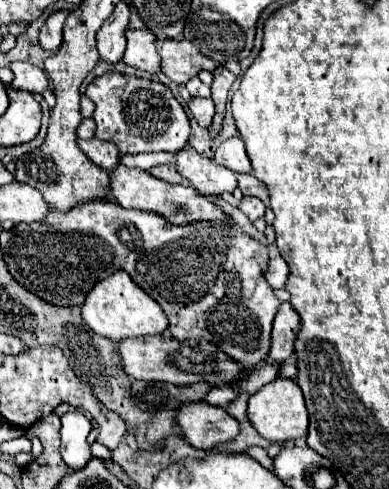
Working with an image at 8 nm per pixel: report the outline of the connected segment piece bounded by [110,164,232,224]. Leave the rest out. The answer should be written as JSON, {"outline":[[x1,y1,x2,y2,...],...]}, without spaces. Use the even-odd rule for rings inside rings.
{"outline":[[118,164,110,172,110,192,122,208,138,208,138,210,152,210,162,214,172,224,190,224,198,220,214,220,214,222,232,222,218,206,214,206,206,196,198,194,192,186,174,186,166,184,164,180,154,178,150,172,140,168,126,168]]}

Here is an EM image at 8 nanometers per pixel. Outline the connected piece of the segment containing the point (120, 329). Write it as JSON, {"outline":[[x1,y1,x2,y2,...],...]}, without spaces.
{"outline":[[116,272,108,276,106,280,98,282,84,306,82,306,82,318,84,322,100,336,106,336,114,342,122,338,136,338,136,336,148,336,148,334,162,334,168,328,168,318,164,316,160,304,152,300,144,290,140,290,128,272]]}

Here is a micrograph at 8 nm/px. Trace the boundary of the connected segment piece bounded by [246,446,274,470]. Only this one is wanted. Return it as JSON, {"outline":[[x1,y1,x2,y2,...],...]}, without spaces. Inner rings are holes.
{"outline":[[252,446,252,448,248,448,246,450,252,458,256,458,264,468,268,468,268,470,272,470,274,466,272,466,272,458,266,454,266,450,264,448,258,448,258,446]]}

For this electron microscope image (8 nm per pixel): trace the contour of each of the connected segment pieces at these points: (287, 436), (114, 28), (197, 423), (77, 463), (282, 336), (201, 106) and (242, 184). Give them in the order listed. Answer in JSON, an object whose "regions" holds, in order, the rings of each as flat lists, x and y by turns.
{"regions":[[[276,378,270,384,262,386,256,394,248,400,248,420,270,442,286,442,286,440,300,440,308,434,308,412,304,406,304,396,300,386,288,378]],[[118,2,110,18,102,24,102,28,96,34,98,40,98,52,100,58,108,64,116,64,122,58,122,52,126,48,126,38,124,30,130,20,130,10,126,2]],[[184,402,184,406,178,406,176,410,176,422,182,428,184,438,200,450,212,450,214,446,236,438,240,432,238,422,224,408,208,406,208,402]],[[66,412,62,416,60,454,62,454,62,460,72,470,84,468,92,458,90,446,86,442,88,434,90,434,90,422,82,412]],[[282,302,274,318,270,358,278,362,288,360,290,354,294,352,294,340,296,340,298,330,300,330,300,318,296,310,290,306,290,302]],[[190,98,188,100,188,108,190,108,192,116,198,120,198,124,202,128,208,128,212,124,214,102,210,98]],[[238,174,238,188,244,196,256,196,262,202,268,202,268,190,266,186,252,174]]]}

